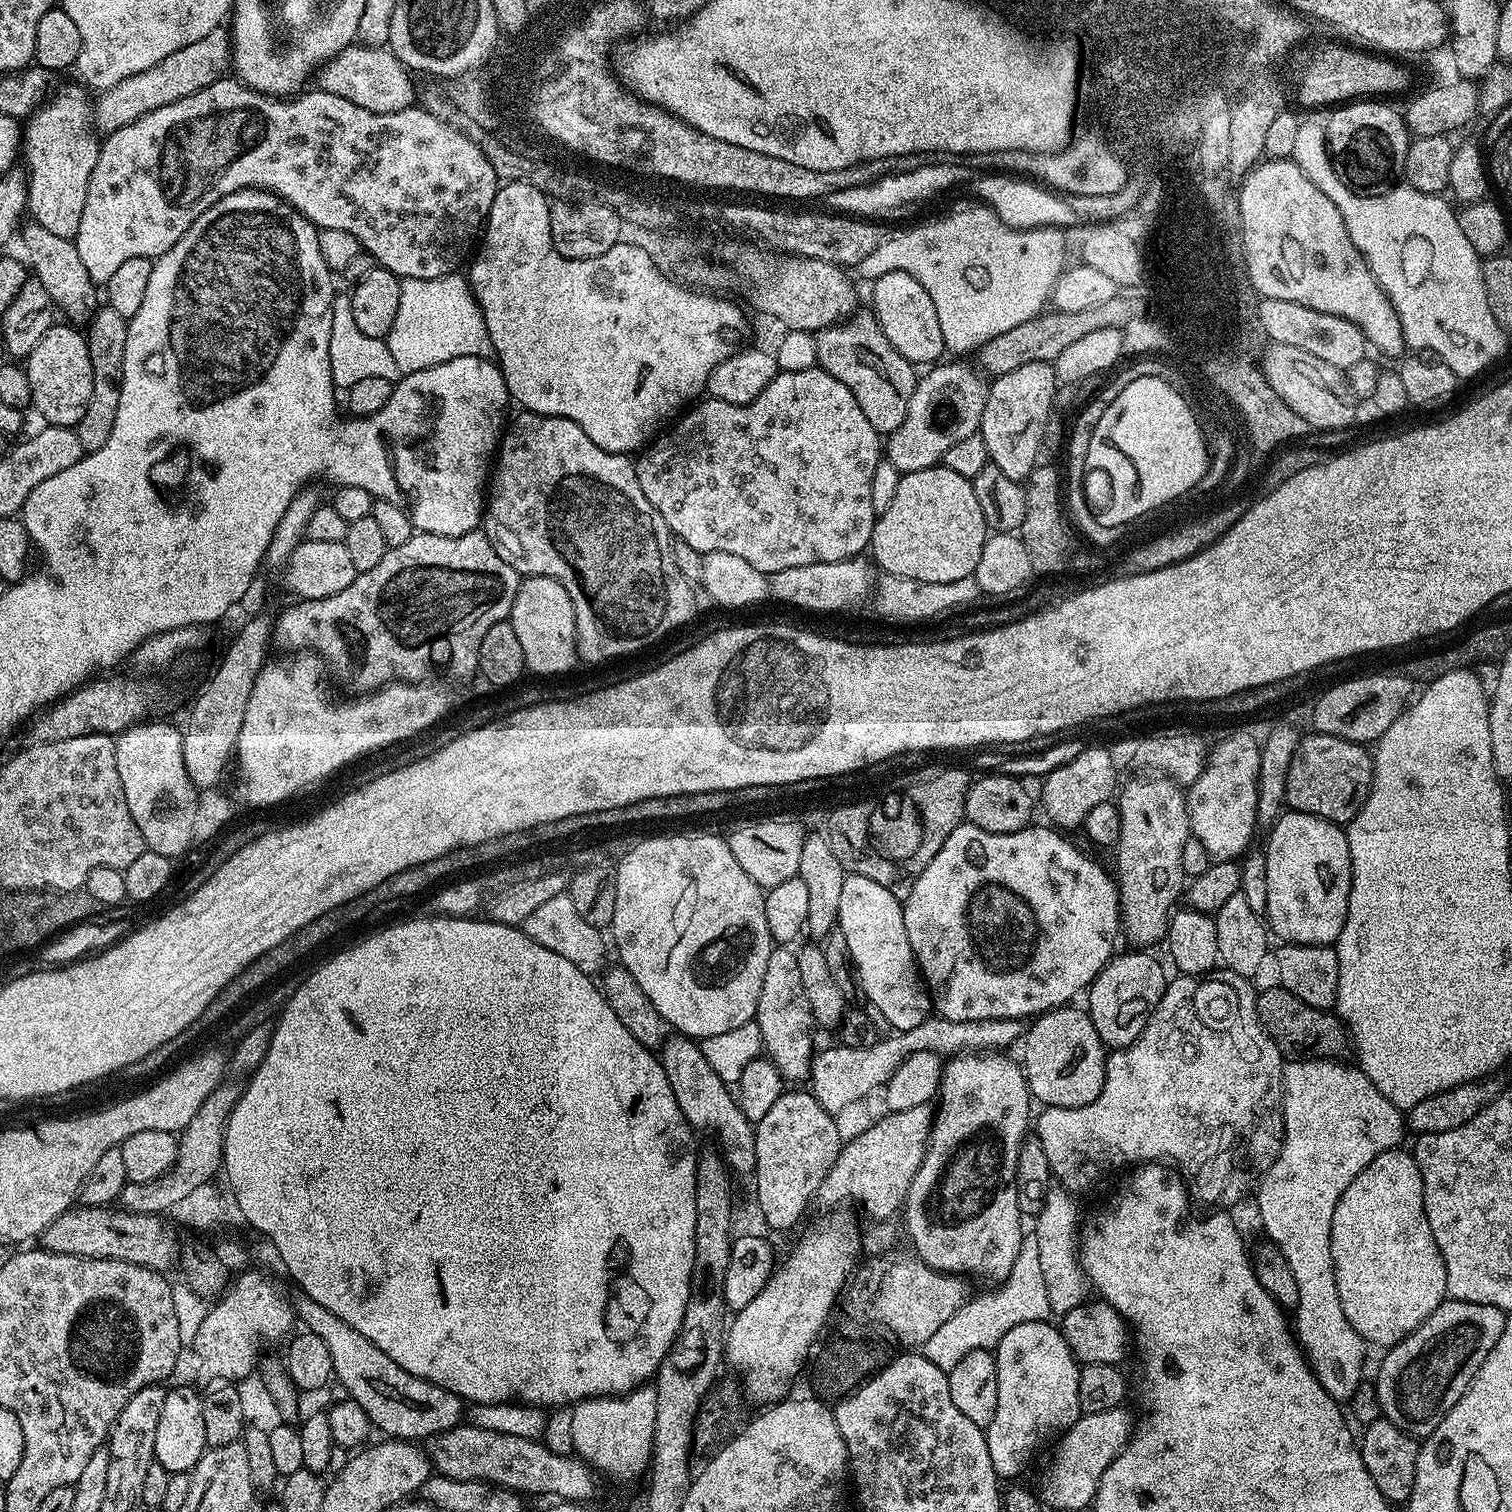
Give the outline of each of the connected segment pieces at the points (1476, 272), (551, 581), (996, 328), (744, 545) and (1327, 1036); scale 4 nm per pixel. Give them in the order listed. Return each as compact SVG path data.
M1301 119L1291 159L1295 160L1302 174L1306 174L1306 178L1310 178L1310 182L1314 182L1314 186L1318 186L1318 190L1322 190L1322 194L1326 194L1326 198L1338 206L1338 214L1342 214L1342 222L1354 246L1358 246L1369 270L1380 283L1380 289L1390 298L1398 314L1398 322L1402 322L1404 343L1409 349L1425 348L1433 352L1428 354L1448 364L1457 378L1478 375L1503 354L1506 333L1501 321L1494 318L1486 298L1480 269L1482 257L1476 253L1474 246L1470 246L1466 234L1462 234L1459 215L1454 208L1452 212L1443 195L1420 192L1417 188L1407 186L1392 186L1375 194L1361 194L1346 187L1338 174L1334 174L1332 161L1328 159L1324 124L1321 121Z
M549 576L521 579L520 589L514 598L510 623L514 626L514 634L518 634L524 666L529 673L560 676L578 664L574 602L570 602L570 594L566 594L566 586L562 586L562 582Z
M976 207L978 208L964 208L961 212L952 212L949 216L942 217L941 220L932 220L929 224L918 225L917 228L908 228L905 232L898 233L897 236L890 237L889 235L882 239L874 252L866 255L866 258L863 258L858 265L861 278L868 280L867 282L875 282L878 278L882 278L882 274L891 272L905 272L910 274L910 278L918 278L918 282L922 282L926 294L930 294L930 298L934 302L934 310L938 310L938 326L942 326L944 347L949 353L975 353L983 344L990 342L990 338L994 338L998 334L1006 334L1006 330L1014 330L1014 326L1022 326L1022 322L1030 322L1030 318L1041 315L1049 303L1052 289L1055 288L1058 278L1066 271L1064 258L1066 259L1069 255L1064 241L1064 232L1059 227L1016 229L1007 225L1006 222L1000 221L989 207Z
M819 366L810 370L777 371L770 386L766 386L766 390L762 390L762 394L754 398L754 402L746 405L731 404L711 398L693 403L644 454L641 460L635 461L636 477L638 486L642 486L642 494L646 494L646 498L650 498L650 506L654 506L658 514L662 514L672 536L679 543L681 540L686 547L693 548L697 554L706 552L734 554L737 558L746 558L746 562L750 562L754 570L771 574L778 570L790 570L790 566L810 566L851 560L859 557L863 553L860 551L863 548L865 551L872 543L872 531L878 513L874 510L874 502L870 502L870 482L874 478L874 470L882 459L882 436L874 430L874 426L870 426L866 414L862 414L862 406L858 406L854 394L850 394L850 390L846 390L846 386L838 382L838 378L834 378Z
M1273 986L1264 993L1261 991L1256 998L1256 1013L1260 1025L1285 1057L1296 1060L1336 1058L1341 1055L1340 1051L1344 1047L1349 1047L1350 1037L1343 1020L1335 1011L1306 1006L1306 1002L1294 998L1294 994L1290 994L1290 990L1285 988Z

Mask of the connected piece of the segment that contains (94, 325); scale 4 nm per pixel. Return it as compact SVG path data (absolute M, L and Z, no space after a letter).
M107 306L97 307L86 325L90 370L92 371L90 402L86 402L86 414L82 414L80 421L74 425L74 430L78 434L78 442L84 447L85 453L106 446L106 438L110 438L110 430L114 430L114 418L118 414L118 398L122 398L127 333L128 321L122 318L122 314L118 314Z

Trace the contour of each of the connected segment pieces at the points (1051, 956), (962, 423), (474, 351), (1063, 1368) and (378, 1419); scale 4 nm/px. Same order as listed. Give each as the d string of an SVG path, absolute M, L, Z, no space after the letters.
M962 822L949 834L946 842L934 854L934 858L922 870L922 874L914 882L908 899L903 901L906 935L916 956L916 965L927 985L932 997L935 1011L945 1020L985 1020L986 1018L1023 1018L1039 1017L1047 1014L1053 1008L1067 1005L1076 995L1083 993L1088 985L1092 983L1100 971L1105 968L1108 961L1114 955L1112 947L1116 944L1116 932L1121 931L1120 923L1120 893L1116 881L1100 864L1095 864L1084 852L1079 852L1070 841L1067 835L1048 828L1036 828L1029 826L1011 832L1010 834L994 834L982 830L978 826Z
M944 363L929 367L925 371L928 373L925 376L923 373L917 379L902 426L898 426L898 430L887 437L886 458L902 474L937 467L954 442L970 438L970 434L980 431L989 381L975 367L972 369L964 364Z
M460 274L430 278L429 280L401 279L398 318L394 318L394 326L388 331L386 340L393 349L404 348L402 368L405 373L426 370L430 366L438 366L442 362L450 362L454 358L463 356L488 358L493 355L490 334L486 330L480 303L476 301L476 295L472 293L472 285Z
M1048 1320L1024 1322L998 1342L994 1349L996 1373L998 1374L998 1410L986 1429L990 1462L994 1462L997 1477L1016 1476L1032 1460L1036 1448L1048 1439L1059 1437L1068 1431L1081 1416L1078 1402L1078 1378L1081 1365L1072 1355L1070 1346L1064 1341L1064 1334L1055 1323Z
M306 1295L295 1301L294 1316L307 1331L318 1334L326 1346L330 1346L330 1358L334 1362L333 1377L340 1380L353 1400L366 1412L373 1429L381 1428L383 1435L397 1440L420 1442L429 1436L457 1427L466 1408L459 1396L442 1386L434 1386L398 1366L394 1358L386 1358L370 1338L362 1338L354 1326L346 1326L338 1314L330 1314L326 1306L318 1306L314 1298Z

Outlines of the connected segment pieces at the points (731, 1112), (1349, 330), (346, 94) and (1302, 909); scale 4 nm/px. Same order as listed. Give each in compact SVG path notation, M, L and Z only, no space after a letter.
M683 1034L669 1035L658 1049L658 1059L662 1070L666 1070L666 1078L670 1078L674 1098L693 1129L705 1128L717 1136L715 1139L728 1161L729 1169L755 1169L756 1133L753 1121L746 1118L743 1107L737 1101L736 1104L732 1101L729 1085L724 1084L714 1070L710 1070L710 1062L706 1062L706 1054L702 1054L699 1043Z
M1263 298L1257 306L1258 321L1262 324L1265 337L1272 344L1298 346L1314 358L1322 358L1331 368L1346 370L1354 362L1365 359L1366 341L1360 328L1346 318L1334 314L1322 314L1322 310L1310 310L1298 302L1286 302L1286 298Z
M351 44L345 47L321 67L318 74L320 76L319 89L330 94L338 94L340 98L352 102L356 106L361 106L364 110L371 113L398 113L402 109L411 107L415 103L416 90L411 80L413 77L409 69L391 52L388 48L365 48L361 44Z
M1291 810L1277 816L1271 828L1268 849L1262 852L1266 866L1266 910L1263 915L1271 935L1281 936L1279 939L1289 944L1335 945L1346 922L1352 885L1352 859L1347 831L1320 816Z

